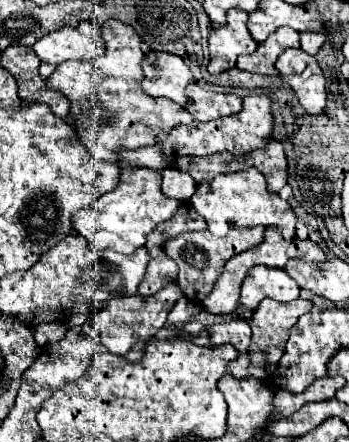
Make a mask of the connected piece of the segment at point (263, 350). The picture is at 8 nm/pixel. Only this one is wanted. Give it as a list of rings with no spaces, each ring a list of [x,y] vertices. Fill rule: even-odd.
[[[271,298],[263,300],[255,312],[253,312],[253,318],[251,318],[251,328],[253,328],[253,336],[251,336],[251,346],[247,350],[247,354],[239,354],[235,360],[231,360],[227,364],[227,370],[235,376],[235,378],[249,378],[249,376],[255,376],[255,378],[269,378],[277,364],[279,364],[279,358],[283,356],[283,350],[285,350],[285,342],[289,338],[289,332],[291,328],[295,326],[297,318],[305,312],[309,312],[313,308],[311,300],[303,300],[303,298],[297,298],[293,302],[287,302],[287,304],[281,304],[281,302],[275,302]]]

